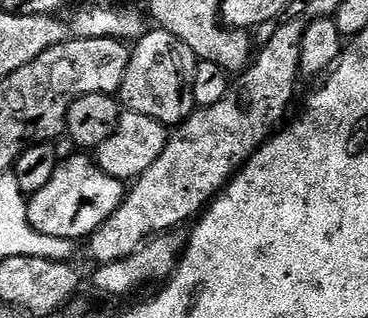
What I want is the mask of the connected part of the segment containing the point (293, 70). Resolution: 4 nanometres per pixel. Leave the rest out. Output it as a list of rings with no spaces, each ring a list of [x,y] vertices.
[[[291,19],[288,23],[282,23],[276,26],[269,41],[258,48],[251,66],[232,82],[225,97],[221,97],[217,105],[196,109],[185,122],[170,132],[161,157],[157,157],[157,161],[153,161],[153,165],[149,165],[149,169],[145,169],[145,173],[130,184],[117,213],[113,213],[113,217],[105,220],[89,237],[87,251],[96,259],[96,264],[122,259],[138,251],[156,233],[171,233],[179,229],[175,227],[182,223],[190,224],[251,160],[256,149],[271,138],[279,125],[275,123],[282,121],[295,95],[295,82],[301,79],[301,41],[307,28],[304,20]]]

